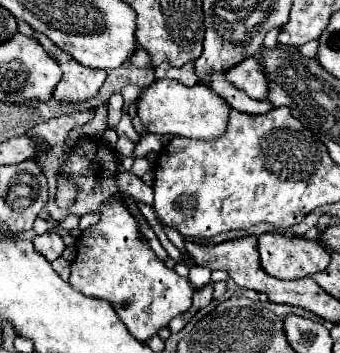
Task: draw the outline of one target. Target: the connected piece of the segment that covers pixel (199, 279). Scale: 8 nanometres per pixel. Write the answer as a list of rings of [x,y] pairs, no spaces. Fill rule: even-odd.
[[[193,266],[191,272],[189,272],[189,282],[191,282],[195,288],[201,288],[201,286],[209,284],[209,282],[211,282],[211,270]]]

